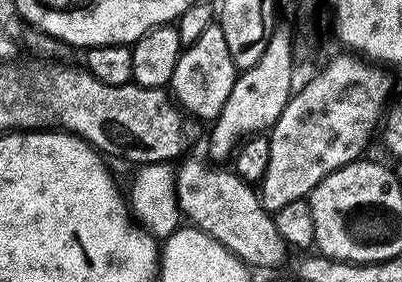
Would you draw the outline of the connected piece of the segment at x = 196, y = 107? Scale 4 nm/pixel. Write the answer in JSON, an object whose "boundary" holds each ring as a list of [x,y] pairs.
{"boundary":[[[220,23],[209,25],[193,42],[184,46],[180,59],[173,72],[171,93],[178,106],[186,114],[202,117],[207,123],[216,119],[223,111],[231,89],[235,86],[239,70],[227,51],[227,38],[223,36]]]}

